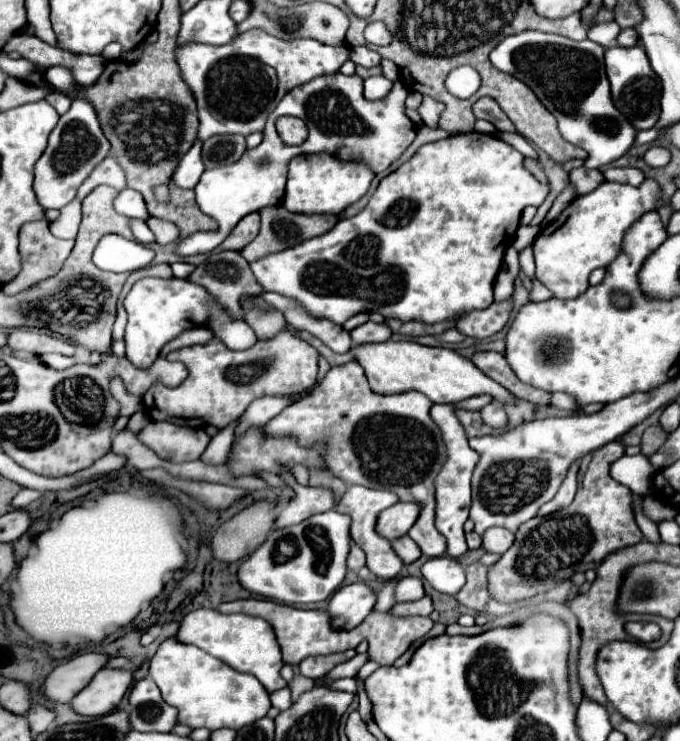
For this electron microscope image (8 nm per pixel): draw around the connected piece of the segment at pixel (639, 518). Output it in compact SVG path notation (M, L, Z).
M637 497L635 499L635 503L633 503L633 511L635 511L635 521L637 521L637 525L639 525L639 529L643 531L643 535L645 535L645 539L649 541L649 543L661 543L661 539L659 539L659 535L657 535L657 525L641 511L641 499L643 497Z

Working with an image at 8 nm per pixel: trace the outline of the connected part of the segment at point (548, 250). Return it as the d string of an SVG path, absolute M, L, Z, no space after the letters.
M645 179L639 187L603 181L591 193L579 195L563 213L561 219L545 225L535 243L533 255L537 279L559 299L579 297L589 287L589 273L609 263L619 255L621 241L627 229L645 213L657 211L663 205L663 191L655 179Z

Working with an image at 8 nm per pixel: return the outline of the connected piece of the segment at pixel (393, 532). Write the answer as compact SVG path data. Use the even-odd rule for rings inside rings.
M397 503L389 509L385 509L379 515L377 521L377 533L383 535L385 539L393 541L401 535L407 535L409 529L413 527L413 523L419 517L419 505L417 503Z

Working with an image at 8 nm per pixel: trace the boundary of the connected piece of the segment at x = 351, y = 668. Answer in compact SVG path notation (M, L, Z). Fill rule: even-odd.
M355 655L353 659L337 665L331 673L323 675L321 679L315 679L315 687L329 687L333 681L343 679L343 677L355 677L357 671L361 669L361 665L367 663L367 655Z

